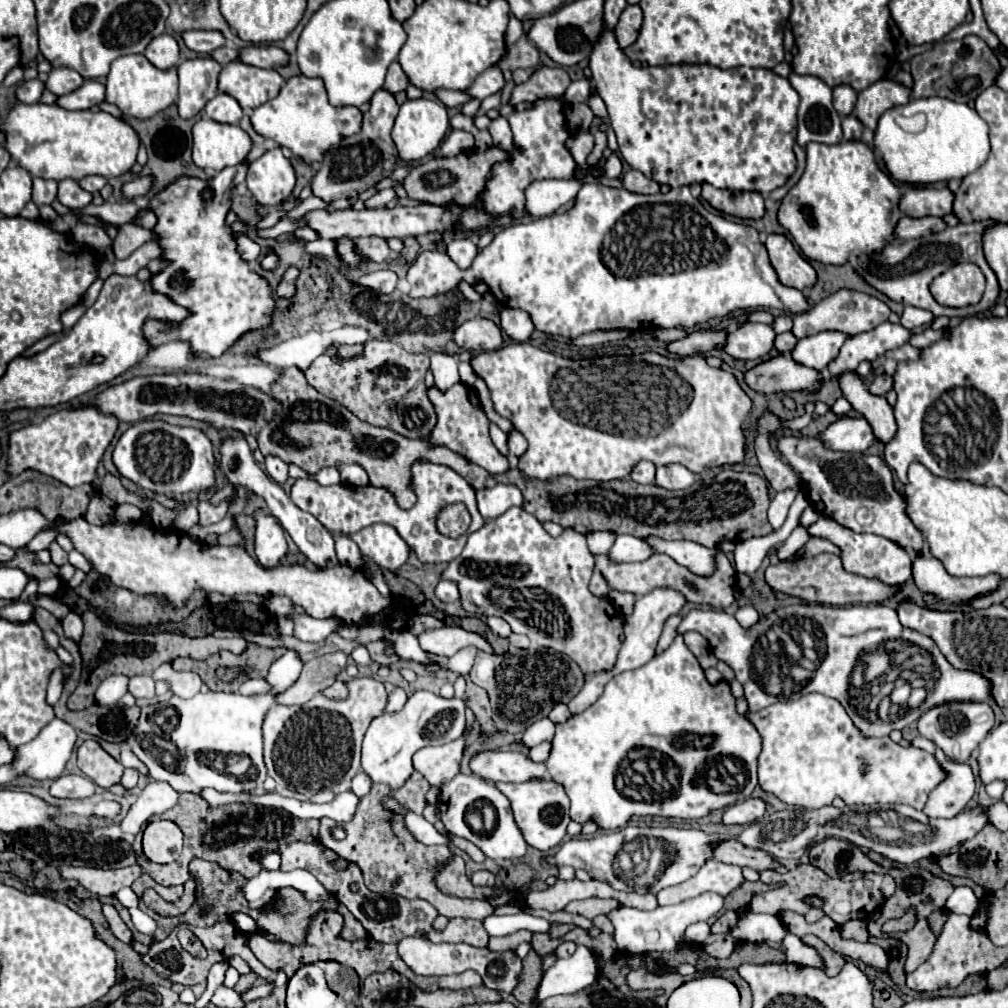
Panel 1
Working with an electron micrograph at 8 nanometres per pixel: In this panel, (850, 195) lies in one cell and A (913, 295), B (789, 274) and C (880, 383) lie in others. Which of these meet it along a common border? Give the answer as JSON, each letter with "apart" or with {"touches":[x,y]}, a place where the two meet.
{"A":{"touches":[881,250]},"B":{"touches":[805,256]},"C":"apart"}

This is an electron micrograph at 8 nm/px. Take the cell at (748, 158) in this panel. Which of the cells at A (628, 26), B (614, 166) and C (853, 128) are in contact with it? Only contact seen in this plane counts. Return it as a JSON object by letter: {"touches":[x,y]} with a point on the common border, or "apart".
{"A":{"touches":[617,39]},"B":{"touches":[621,158]},"C":"apart"}

